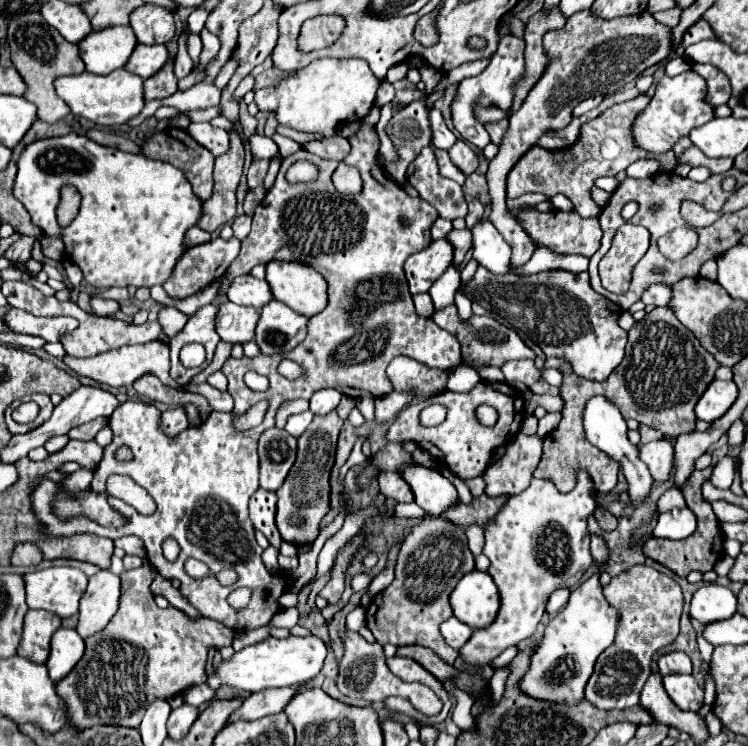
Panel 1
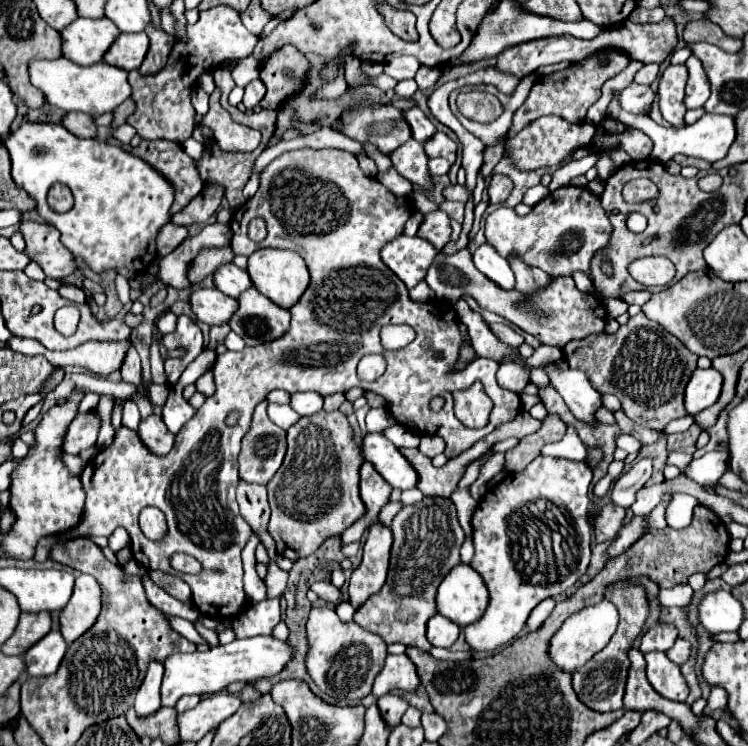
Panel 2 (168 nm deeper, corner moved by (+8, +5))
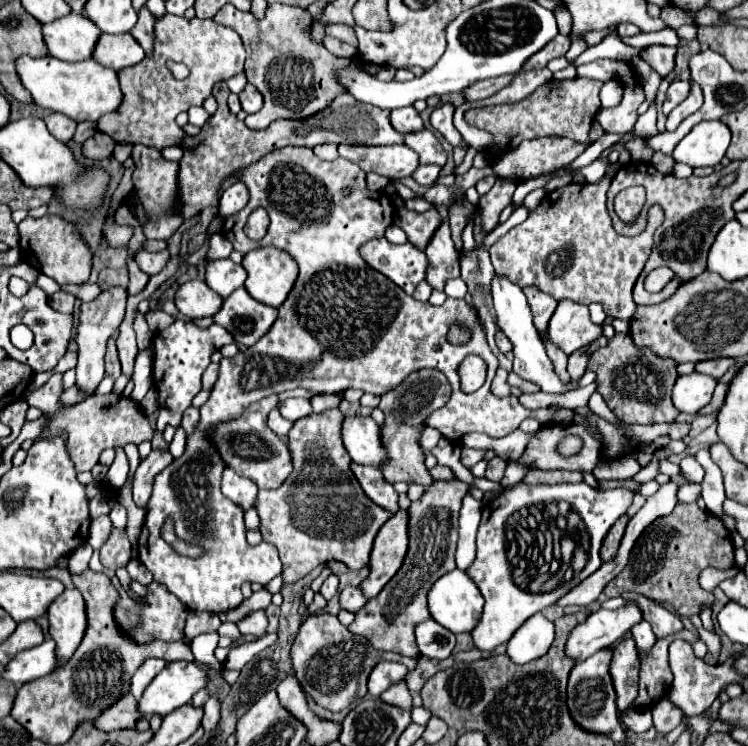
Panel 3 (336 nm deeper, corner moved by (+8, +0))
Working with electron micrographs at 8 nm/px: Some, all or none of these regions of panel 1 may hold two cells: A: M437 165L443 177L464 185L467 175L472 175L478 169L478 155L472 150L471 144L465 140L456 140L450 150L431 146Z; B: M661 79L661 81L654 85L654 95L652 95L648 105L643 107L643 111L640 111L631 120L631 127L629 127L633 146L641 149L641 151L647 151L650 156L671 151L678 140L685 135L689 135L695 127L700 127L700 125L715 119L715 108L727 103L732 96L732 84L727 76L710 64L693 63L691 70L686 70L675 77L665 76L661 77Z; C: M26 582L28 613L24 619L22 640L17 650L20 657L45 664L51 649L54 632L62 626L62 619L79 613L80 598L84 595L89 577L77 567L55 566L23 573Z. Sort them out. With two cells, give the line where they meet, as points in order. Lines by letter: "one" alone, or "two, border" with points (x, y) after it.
A: two, border (447, 150), (447, 155), (451, 162), (465, 176)
B: two, border (691, 70), (697, 72), (704, 79), (706, 83), (705, 98), (715, 107)
C: two, border (29, 610), (49, 610), (61, 619)

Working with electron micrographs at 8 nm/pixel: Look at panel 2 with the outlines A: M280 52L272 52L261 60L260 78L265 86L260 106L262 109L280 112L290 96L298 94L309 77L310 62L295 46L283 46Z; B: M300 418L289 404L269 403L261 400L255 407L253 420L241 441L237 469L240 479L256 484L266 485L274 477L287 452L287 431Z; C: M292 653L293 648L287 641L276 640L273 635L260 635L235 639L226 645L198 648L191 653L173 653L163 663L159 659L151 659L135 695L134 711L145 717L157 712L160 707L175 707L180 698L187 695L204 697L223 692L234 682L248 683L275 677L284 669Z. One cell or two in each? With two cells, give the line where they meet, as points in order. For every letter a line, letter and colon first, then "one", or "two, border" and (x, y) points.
A: one
B: two, border (269, 403), (266, 407), (267, 416), (286, 431)
C: two, border (163, 663), (159, 688), (161, 706)

